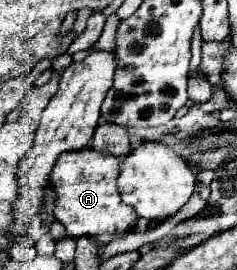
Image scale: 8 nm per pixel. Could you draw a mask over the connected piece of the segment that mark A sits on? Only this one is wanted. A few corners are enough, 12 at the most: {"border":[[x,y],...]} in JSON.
{"border":[[64,152],[50,178],[72,240],[104,246],[136,228],[116,156]]}

